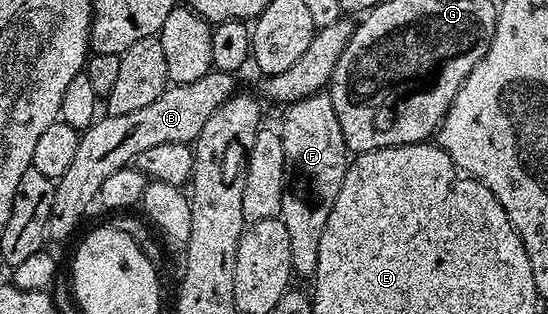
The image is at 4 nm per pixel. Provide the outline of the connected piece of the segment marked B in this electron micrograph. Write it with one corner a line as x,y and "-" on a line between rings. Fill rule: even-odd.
206,73
201,79
193,79
193,83
184,85
168,84
149,107
141,107
141,111
132,111
130,115
103,115
94,125
82,130
77,152
69,163
65,175
55,181
53,191
53,211
49,211
47,237
50,240
63,241
75,233
75,228
83,221
87,208
96,204
101,183
113,171
126,169
135,160
135,156
149,147
157,147
160,143
193,143
197,135
201,135
201,127
205,127
205,119
217,111
237,92
236,78
229,73

